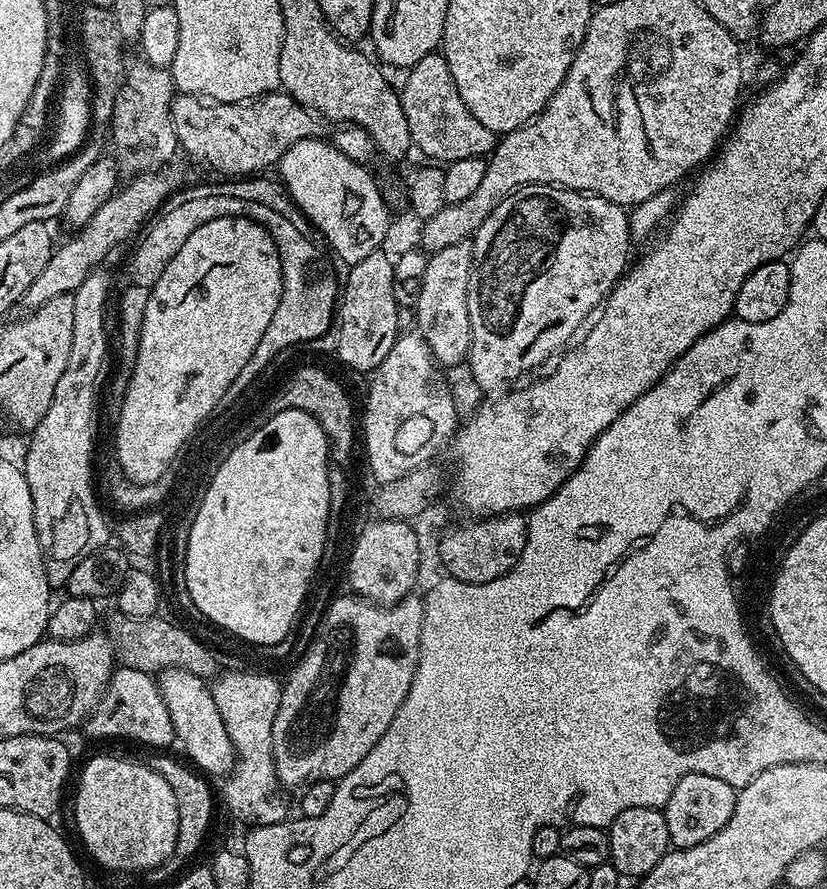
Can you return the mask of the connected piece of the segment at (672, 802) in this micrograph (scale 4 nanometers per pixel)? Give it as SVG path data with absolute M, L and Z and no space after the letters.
M710 774L683 776L662 809L671 847L679 850L698 846L698 842L706 842L706 838L718 834L718 830L730 822L730 814L734 814L736 793L737 789L722 782L722 778L710 778Z

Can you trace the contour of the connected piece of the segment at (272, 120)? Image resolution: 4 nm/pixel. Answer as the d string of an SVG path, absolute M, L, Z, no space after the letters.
M283 90L267 92L251 102L242 104L218 104L199 96L176 94L172 97L172 125L177 132L179 147L188 156L217 168L224 178L244 178L249 174L260 174L271 166L279 165L282 154L294 146L294 142L315 137L317 117Z

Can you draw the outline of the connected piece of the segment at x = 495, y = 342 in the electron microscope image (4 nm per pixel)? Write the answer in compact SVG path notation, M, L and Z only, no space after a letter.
M527 184L516 189L515 192L511 192L502 202L498 202L498 206L494 206L490 218L486 218L486 222L482 222L482 226L472 237L470 243L472 246L472 268L468 271L466 310L470 314L472 341L468 347L466 365L468 364L469 370L472 371L473 382L482 391L488 392L484 394L503 393L509 386L515 385L517 383L515 380L519 376L526 375L531 368L538 367L543 360L550 359L549 361L551 361L569 343L567 340L576 331L578 331L577 333L581 331L580 323L588 315L591 317L603 305L608 298L608 293L612 291L612 287L624 275L630 264L630 259L628 260L628 244L630 245L628 212L621 205L610 202L601 196L594 196L586 192L571 192L568 188L556 188L553 184Z

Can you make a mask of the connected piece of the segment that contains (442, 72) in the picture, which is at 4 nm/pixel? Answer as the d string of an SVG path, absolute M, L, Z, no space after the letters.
M439 51L426 54L422 62L407 69L405 76L408 77L398 91L415 151L420 151L429 161L445 165L462 158L484 158L491 153L496 146L497 133L486 130L486 126L466 110L466 102L462 102L462 94L458 94L458 86L454 86L454 74L450 74L444 55Z

